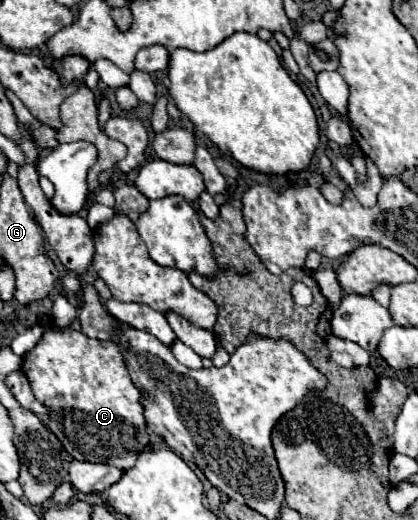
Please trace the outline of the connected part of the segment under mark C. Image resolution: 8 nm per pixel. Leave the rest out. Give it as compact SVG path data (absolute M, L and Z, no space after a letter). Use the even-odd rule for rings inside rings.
M53 327L45 331L33 351L23 357L21 371L27 375L37 401L49 409L47 429L61 441L73 459L107 463L121 471L127 471L135 465L137 455L149 443L149 433L143 415L145 409L141 403L141 389L129 377L119 343L91 339L73 327Z

